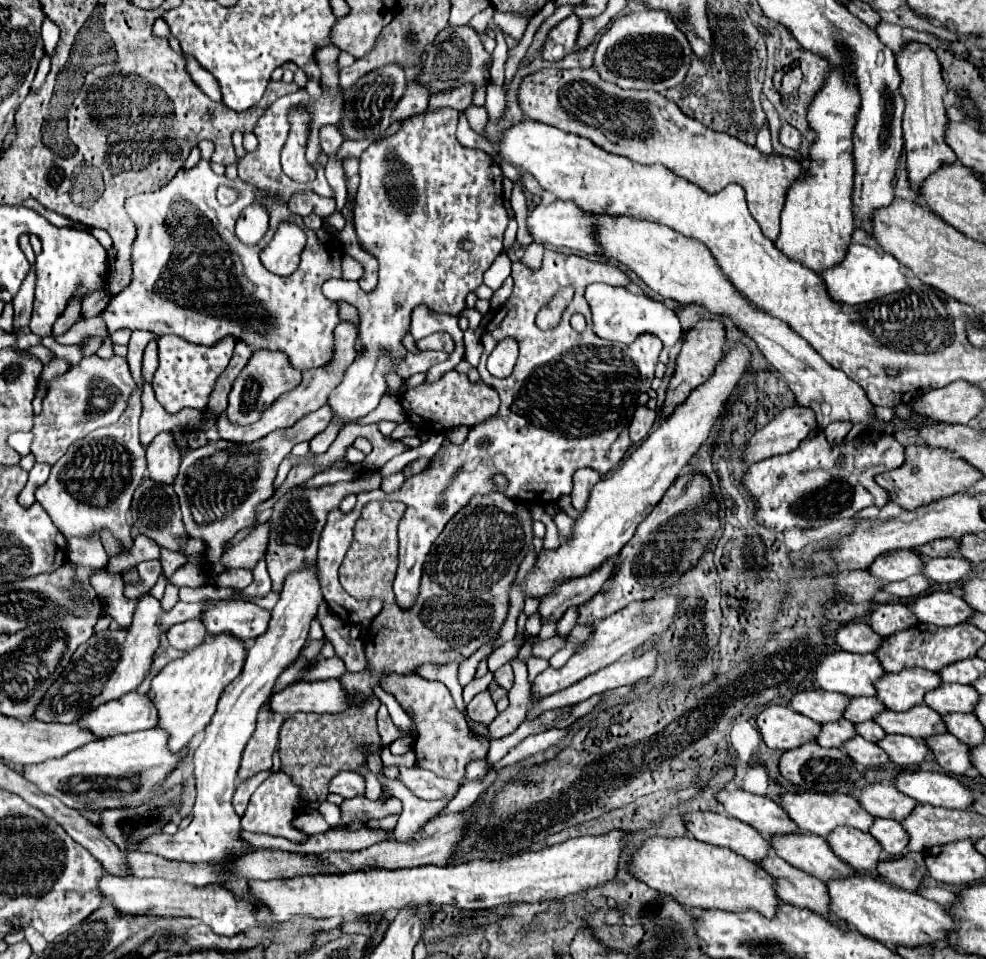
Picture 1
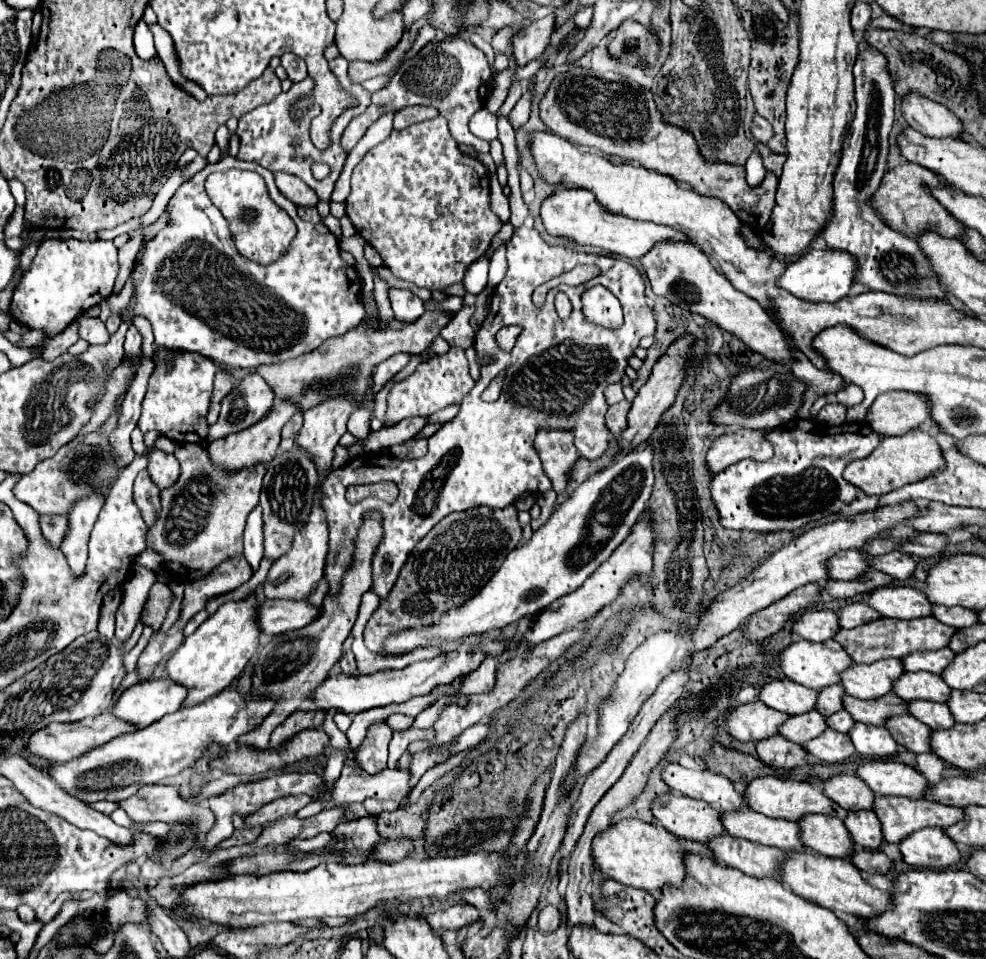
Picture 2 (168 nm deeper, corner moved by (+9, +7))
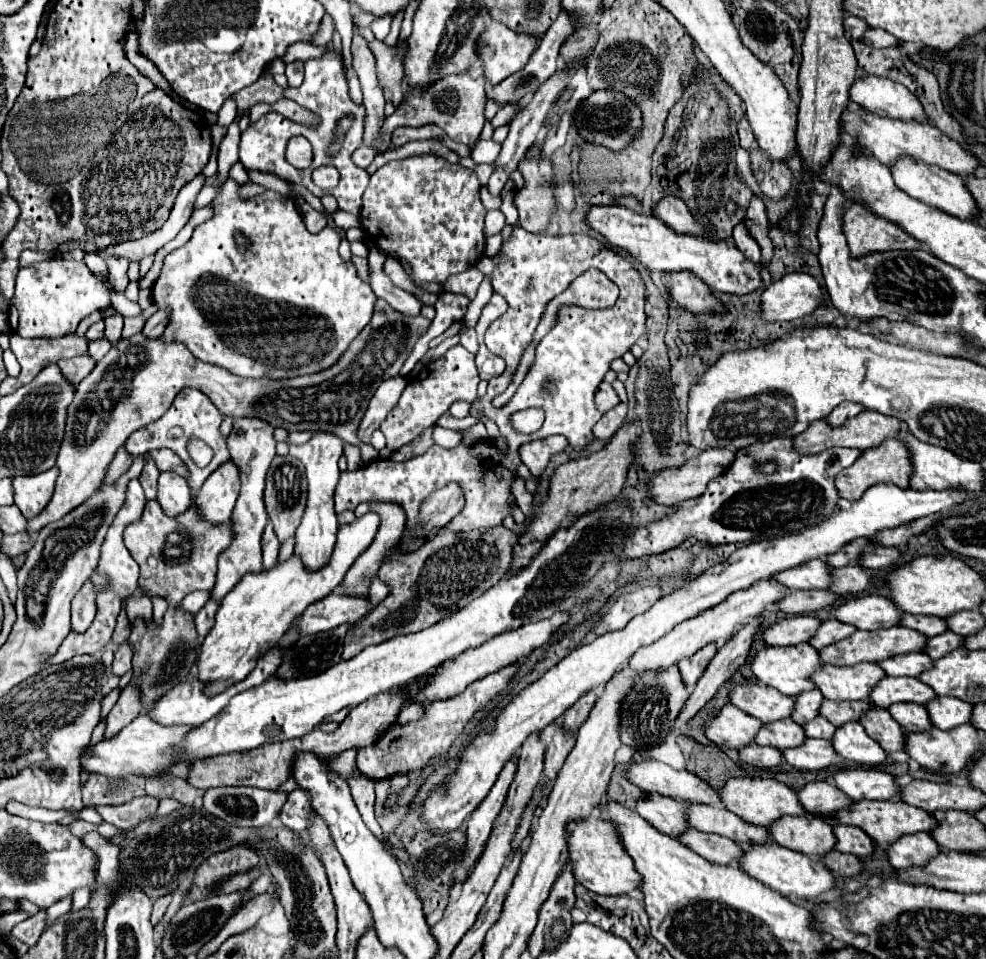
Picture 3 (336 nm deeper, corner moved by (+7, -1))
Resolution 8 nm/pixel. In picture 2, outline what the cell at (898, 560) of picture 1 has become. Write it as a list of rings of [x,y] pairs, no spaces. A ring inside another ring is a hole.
[[[856,549],[842,551],[826,561],[826,571],[830,579],[852,581],[852,577],[858,577],[860,573],[868,571],[868,557]]]

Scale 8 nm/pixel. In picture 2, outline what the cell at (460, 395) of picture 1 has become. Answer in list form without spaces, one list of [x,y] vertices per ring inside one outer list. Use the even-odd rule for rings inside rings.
[[[450,347],[448,353],[434,355],[426,361],[422,361],[410,377],[398,381],[390,389],[388,409],[386,409],[386,425],[396,425],[398,421],[402,421],[406,417],[432,415],[432,413],[448,407],[448,405],[460,403],[472,387],[474,387],[474,381],[470,377],[470,365],[468,365],[464,349]]]

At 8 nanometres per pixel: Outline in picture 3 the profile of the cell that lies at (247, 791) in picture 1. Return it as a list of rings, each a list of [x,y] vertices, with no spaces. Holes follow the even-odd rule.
[[[168,893],[166,897],[162,897],[162,899],[158,899],[158,901],[154,903],[154,907],[152,907],[152,917],[150,917],[150,921],[152,921],[154,925],[162,919],[162,915],[164,915],[166,907],[170,905],[170,901],[172,901],[172,893]]]

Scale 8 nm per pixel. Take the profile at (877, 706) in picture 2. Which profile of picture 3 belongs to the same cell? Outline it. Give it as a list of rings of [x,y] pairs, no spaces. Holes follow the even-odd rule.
[[[824,699],[820,715],[824,715],[832,725],[842,727],[846,721],[860,721],[862,713],[874,707],[870,701],[830,701]]]

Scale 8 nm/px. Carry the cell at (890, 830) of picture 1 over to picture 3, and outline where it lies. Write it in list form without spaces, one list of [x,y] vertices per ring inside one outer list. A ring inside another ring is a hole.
[[[836,825],[836,851],[840,853],[852,853],[856,857],[868,857],[874,851],[874,841],[868,837],[864,829],[858,829],[856,825]]]

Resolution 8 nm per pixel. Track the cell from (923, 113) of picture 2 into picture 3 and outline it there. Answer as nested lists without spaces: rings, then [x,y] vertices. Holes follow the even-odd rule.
[[[872,75],[856,79],[850,89],[850,99],[882,117],[894,117],[898,121],[926,121],[926,113],[922,113],[918,97],[914,97],[914,93],[910,93],[904,85],[884,77]]]

